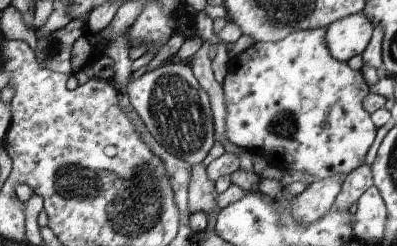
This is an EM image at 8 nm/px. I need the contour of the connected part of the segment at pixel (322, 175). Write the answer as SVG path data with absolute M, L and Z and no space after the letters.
M327 27L298 30L286 36L279 42L256 42L252 47L231 58L231 64L223 81L223 94L227 107L225 117L227 139L234 145L249 151L254 156L264 159L269 165L280 166L284 172L299 171L310 174L316 181L325 180L332 176L347 176L351 171L360 167L374 143L377 127L374 126L370 114L364 109L363 101L370 94L369 86L362 76L362 72L351 69L348 62L338 60L330 53L326 41Z

